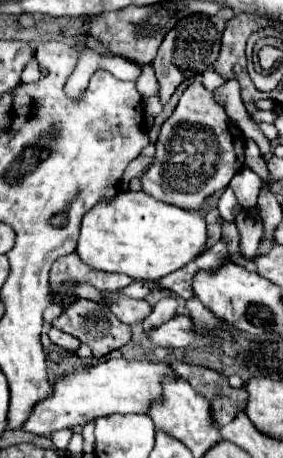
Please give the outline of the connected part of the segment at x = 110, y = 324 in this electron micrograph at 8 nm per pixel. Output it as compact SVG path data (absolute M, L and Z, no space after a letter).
M93 300L73 302L69 308L63 310L63 314L59 318L53 320L53 326L59 328L61 332L67 332L67 334L79 338L83 344L87 344L91 348L93 356L97 356L97 358L125 346L131 340L131 328L127 324L123 324L105 304L99 304Z

